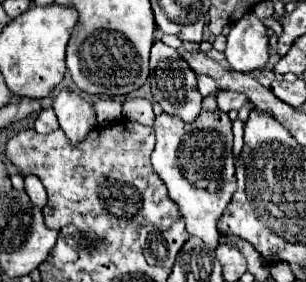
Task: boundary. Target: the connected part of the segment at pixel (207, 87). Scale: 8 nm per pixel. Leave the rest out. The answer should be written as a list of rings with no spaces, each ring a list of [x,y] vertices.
[[[200,74],[200,76],[198,76],[198,90],[200,90],[202,96],[208,96],[208,94],[216,92],[216,82],[214,82],[210,76]]]

